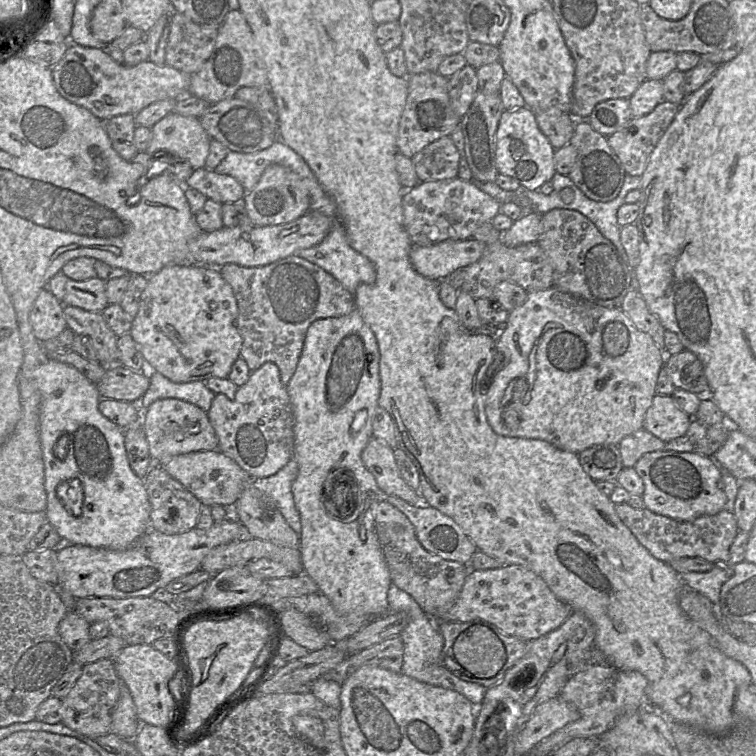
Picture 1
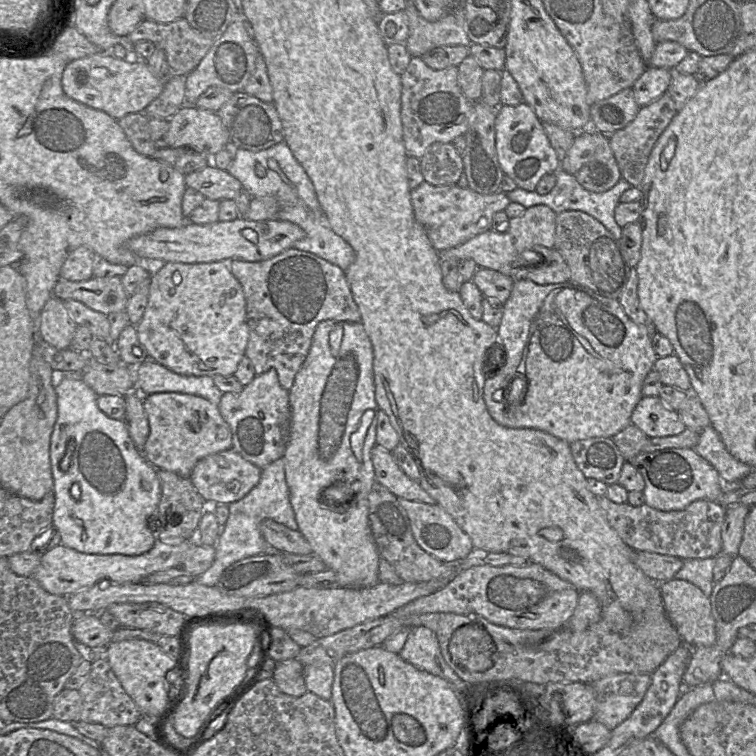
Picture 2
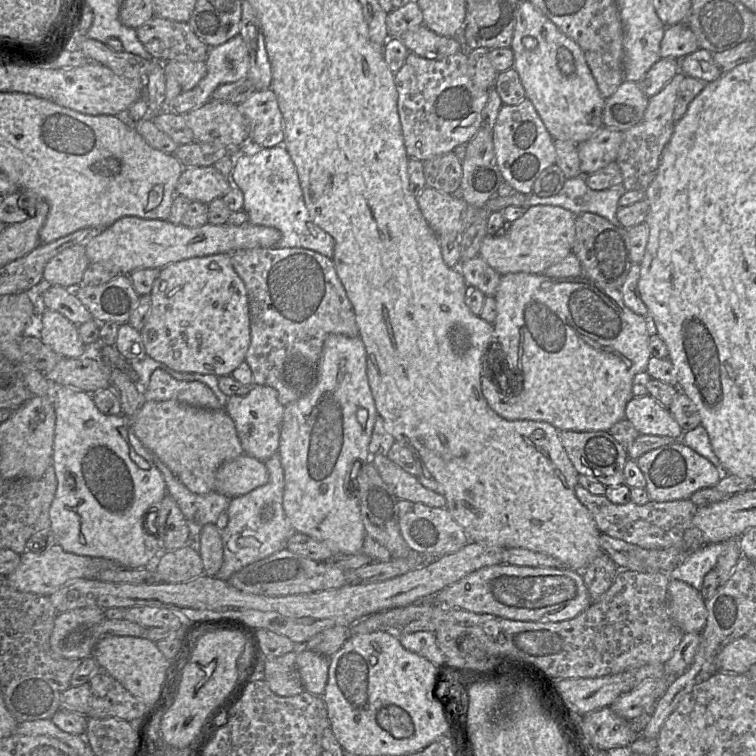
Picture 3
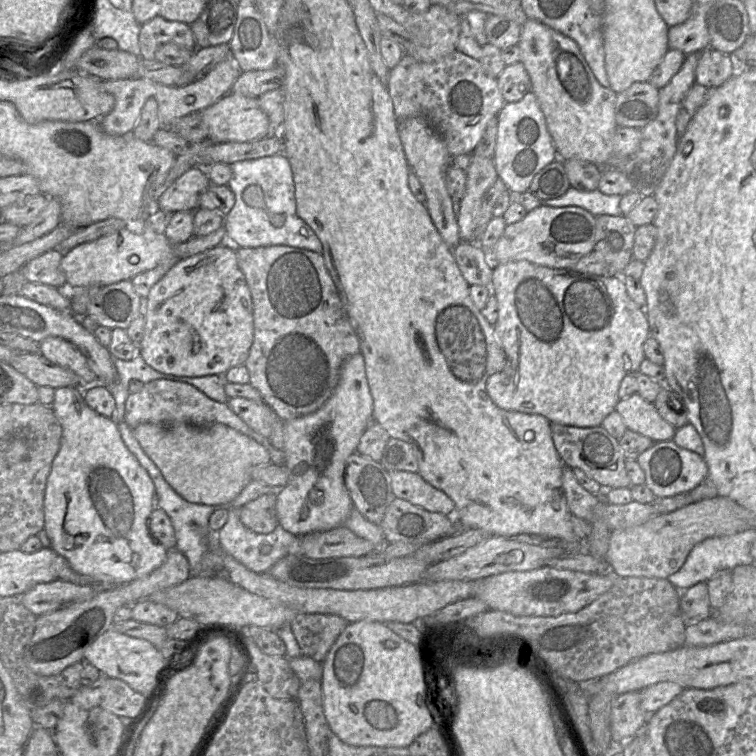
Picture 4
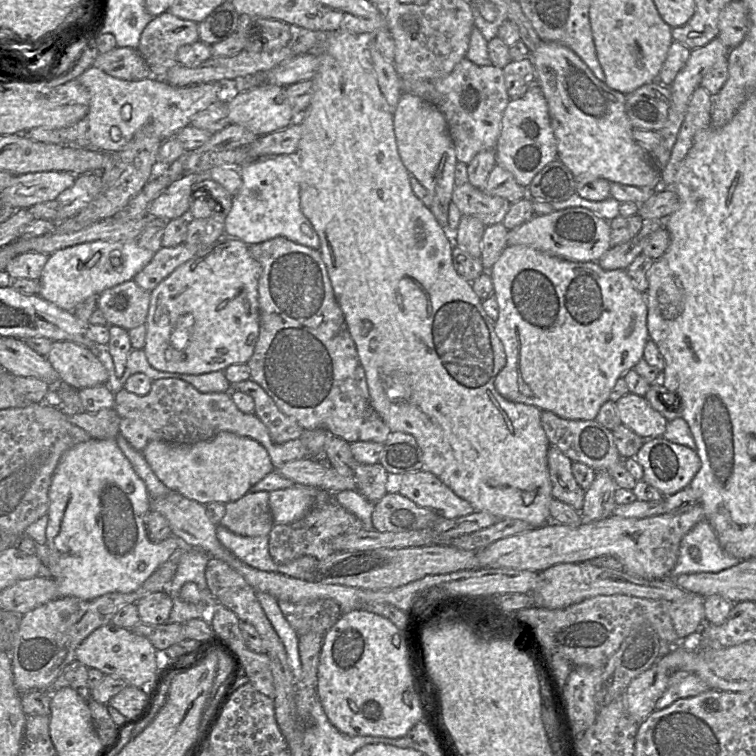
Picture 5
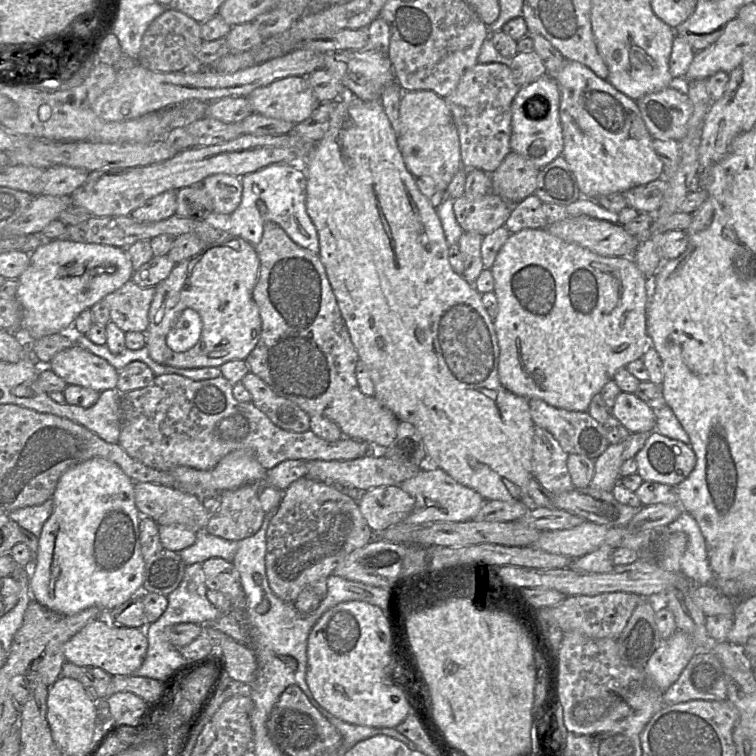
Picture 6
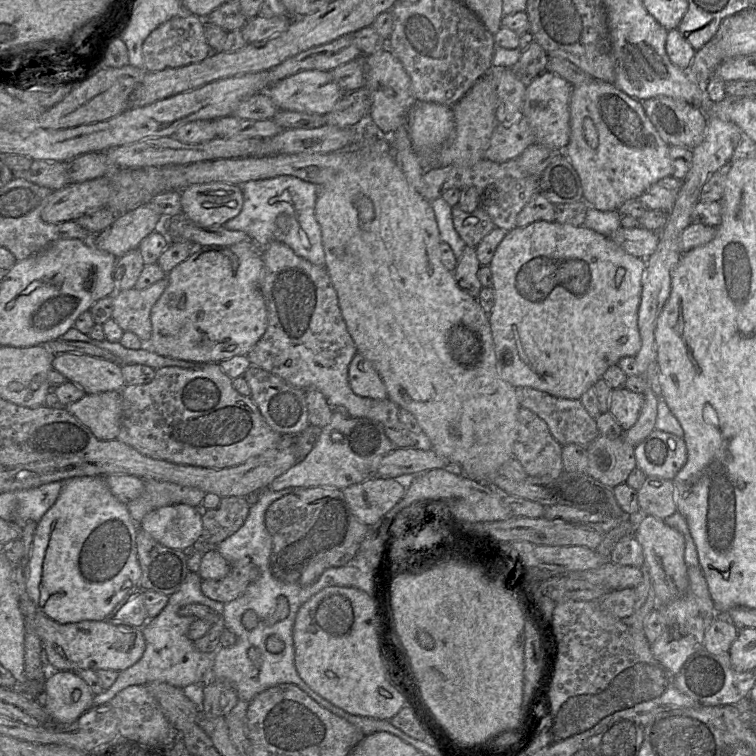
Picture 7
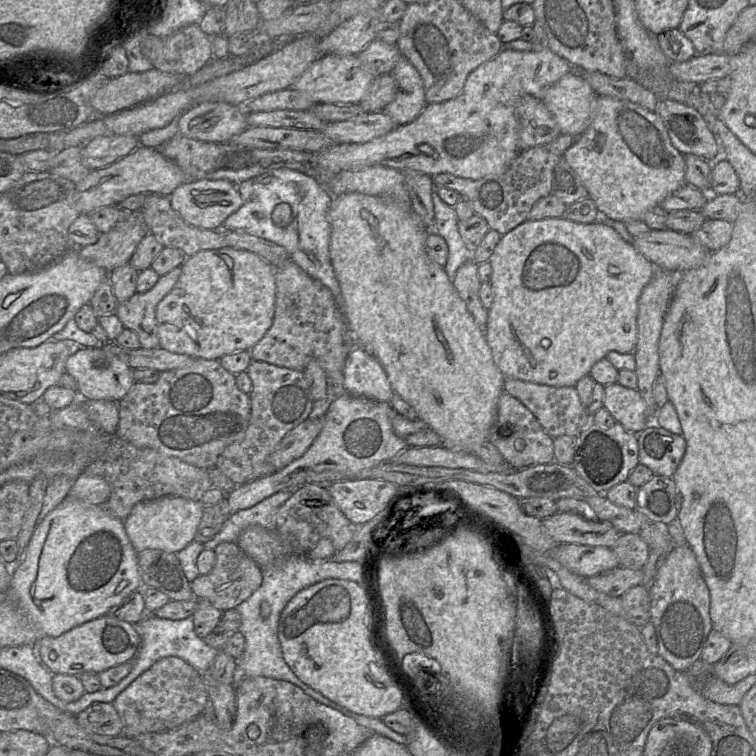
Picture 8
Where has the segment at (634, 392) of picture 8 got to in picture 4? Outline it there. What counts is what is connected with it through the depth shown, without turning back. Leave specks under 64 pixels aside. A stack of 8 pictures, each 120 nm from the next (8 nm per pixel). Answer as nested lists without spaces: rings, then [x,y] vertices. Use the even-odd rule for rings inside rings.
[[[639,394],[621,398],[615,410],[621,415],[627,428],[654,442],[672,440],[676,429],[664,420],[653,403]]]

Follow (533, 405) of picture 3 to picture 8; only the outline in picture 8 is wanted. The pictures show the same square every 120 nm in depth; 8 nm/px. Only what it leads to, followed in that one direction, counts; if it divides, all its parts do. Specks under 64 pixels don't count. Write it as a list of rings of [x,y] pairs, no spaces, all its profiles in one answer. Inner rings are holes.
[[[565,218],[526,220],[501,237],[491,255],[494,299],[485,338],[506,378],[553,387],[574,386],[610,351],[634,353],[638,342],[638,300],[656,268],[606,222],[576,223]]]

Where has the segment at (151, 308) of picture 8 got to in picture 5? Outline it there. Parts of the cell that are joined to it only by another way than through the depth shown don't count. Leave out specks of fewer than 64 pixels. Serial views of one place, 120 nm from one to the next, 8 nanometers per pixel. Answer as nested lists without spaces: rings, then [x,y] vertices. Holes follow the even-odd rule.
[[[129,280],[104,290],[97,301],[109,325],[126,331],[146,323],[150,303],[150,292]]]

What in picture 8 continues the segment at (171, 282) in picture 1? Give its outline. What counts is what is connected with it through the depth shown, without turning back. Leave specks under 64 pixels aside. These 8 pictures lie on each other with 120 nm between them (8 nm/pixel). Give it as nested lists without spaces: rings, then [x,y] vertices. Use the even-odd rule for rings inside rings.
[[[232,247],[221,249],[202,250],[187,257],[181,267],[181,275],[172,290],[158,303],[156,307],[157,333],[159,347],[173,353],[185,354],[195,359],[219,360],[221,357],[237,351],[247,350],[258,343],[273,323],[276,302],[276,269],[257,254],[238,250]]]

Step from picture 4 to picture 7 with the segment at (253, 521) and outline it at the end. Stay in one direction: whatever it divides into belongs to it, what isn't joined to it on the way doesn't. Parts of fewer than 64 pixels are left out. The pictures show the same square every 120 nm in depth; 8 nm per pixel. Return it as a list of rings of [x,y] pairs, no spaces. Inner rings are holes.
[[[222,497],[218,507],[201,511],[201,542],[217,545],[237,532],[249,514],[246,497]]]

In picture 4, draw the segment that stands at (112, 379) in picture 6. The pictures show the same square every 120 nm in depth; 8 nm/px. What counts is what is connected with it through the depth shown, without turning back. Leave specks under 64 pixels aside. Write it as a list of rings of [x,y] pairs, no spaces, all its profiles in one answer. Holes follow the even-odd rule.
[[[47,337],[39,342],[39,353],[52,363],[76,373],[81,379],[82,389],[97,382],[86,357],[69,341],[60,337]]]

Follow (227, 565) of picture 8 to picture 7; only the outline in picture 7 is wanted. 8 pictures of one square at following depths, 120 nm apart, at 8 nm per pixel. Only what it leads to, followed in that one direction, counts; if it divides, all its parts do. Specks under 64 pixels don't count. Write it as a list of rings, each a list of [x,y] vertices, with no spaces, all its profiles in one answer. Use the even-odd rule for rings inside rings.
[[[248,557],[230,565],[230,572],[221,580],[202,580],[202,593],[223,604],[240,597],[246,588],[259,577],[258,567]]]

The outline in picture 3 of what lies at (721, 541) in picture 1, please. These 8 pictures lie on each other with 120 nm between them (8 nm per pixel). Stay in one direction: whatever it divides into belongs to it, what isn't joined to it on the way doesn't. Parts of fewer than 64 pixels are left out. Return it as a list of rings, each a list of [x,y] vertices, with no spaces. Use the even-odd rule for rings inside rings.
[[[579,483],[575,487],[575,495],[583,504],[601,533],[635,544],[644,549],[666,549],[674,547],[683,554],[694,552],[704,544],[702,532],[693,526],[692,519],[698,510],[690,499],[668,502],[650,500],[638,505],[630,501],[626,504],[612,503],[605,495],[594,495]]]

